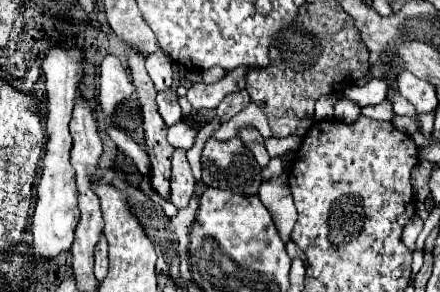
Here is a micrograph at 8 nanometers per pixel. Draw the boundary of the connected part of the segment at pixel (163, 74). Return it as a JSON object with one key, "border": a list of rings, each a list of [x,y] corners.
{"border":[[[155,51],[147,57],[147,71],[157,91],[167,91],[173,81],[173,59],[165,51]]]}

